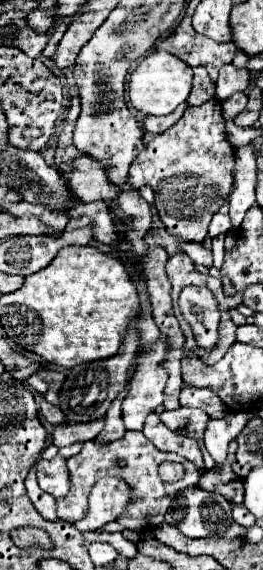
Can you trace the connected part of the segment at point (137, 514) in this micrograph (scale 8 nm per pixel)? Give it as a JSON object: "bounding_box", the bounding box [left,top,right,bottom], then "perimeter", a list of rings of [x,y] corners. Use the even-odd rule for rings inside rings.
{"bounding_box":[56,431,200,533],"perimeter":[[[128,431],[124,437],[116,439],[116,441],[110,441],[110,443],[100,443],[96,439],[90,439],[90,441],[84,441],[82,443],[82,451],[78,455],[72,455],[68,459],[68,471],[70,471],[70,479],[72,479],[72,487],[70,487],[70,493],[62,499],[58,499],[56,507],[58,507],[58,517],[62,521],[80,521],[86,517],[88,513],[88,495],[90,495],[90,489],[94,487],[94,483],[106,475],[112,475],[112,477],[120,477],[124,479],[132,489],[134,489],[134,501],[128,505],[128,509],[118,517],[118,523],[124,527],[124,529],[132,529],[132,531],[138,531],[138,533],[148,533],[148,531],[154,531],[158,525],[164,523],[164,515],[170,507],[170,501],[176,497],[178,491],[190,487],[190,485],[198,485],[198,479],[200,479],[200,473],[196,469],[194,463],[190,463],[188,459],[176,455],[176,453],[164,453],[160,451],[152,441],[148,441],[144,437],[142,431]],[[162,461],[178,461],[184,465],[186,473],[184,477],[178,481],[178,483],[164,483],[160,477],[158,477],[158,465]]]}

